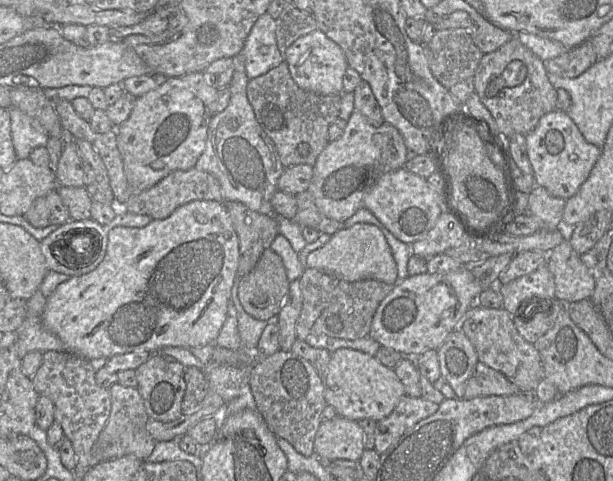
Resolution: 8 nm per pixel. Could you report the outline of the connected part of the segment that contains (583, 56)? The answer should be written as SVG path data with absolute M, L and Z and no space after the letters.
M586 41L551 60L543 61L547 73L576 78L597 62L593 45Z

